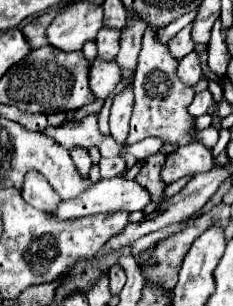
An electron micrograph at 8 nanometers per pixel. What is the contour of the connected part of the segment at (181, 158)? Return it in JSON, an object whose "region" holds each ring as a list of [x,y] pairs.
{"region":[[[192,143],[188,147],[178,147],[164,165],[164,183],[172,183],[190,173],[202,173],[212,169],[212,153],[202,143]]]}

